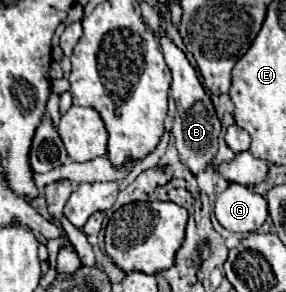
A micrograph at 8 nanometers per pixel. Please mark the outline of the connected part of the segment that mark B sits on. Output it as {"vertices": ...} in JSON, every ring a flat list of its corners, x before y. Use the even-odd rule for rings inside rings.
{"vertices":[[161,37,161,49,163,49,163,57,167,67,173,73,173,83,171,83,171,95,177,103,177,113,175,113,175,121,173,121,173,137,175,137,175,147,179,151,181,163,185,165,185,169,193,175,203,173,205,169,211,167,215,153,217,153,217,139,219,139,219,131,221,131,221,123,215,115,215,107,211,103,211,97,205,93,203,85,197,79,195,69,189,65,185,53,167,37]]}

